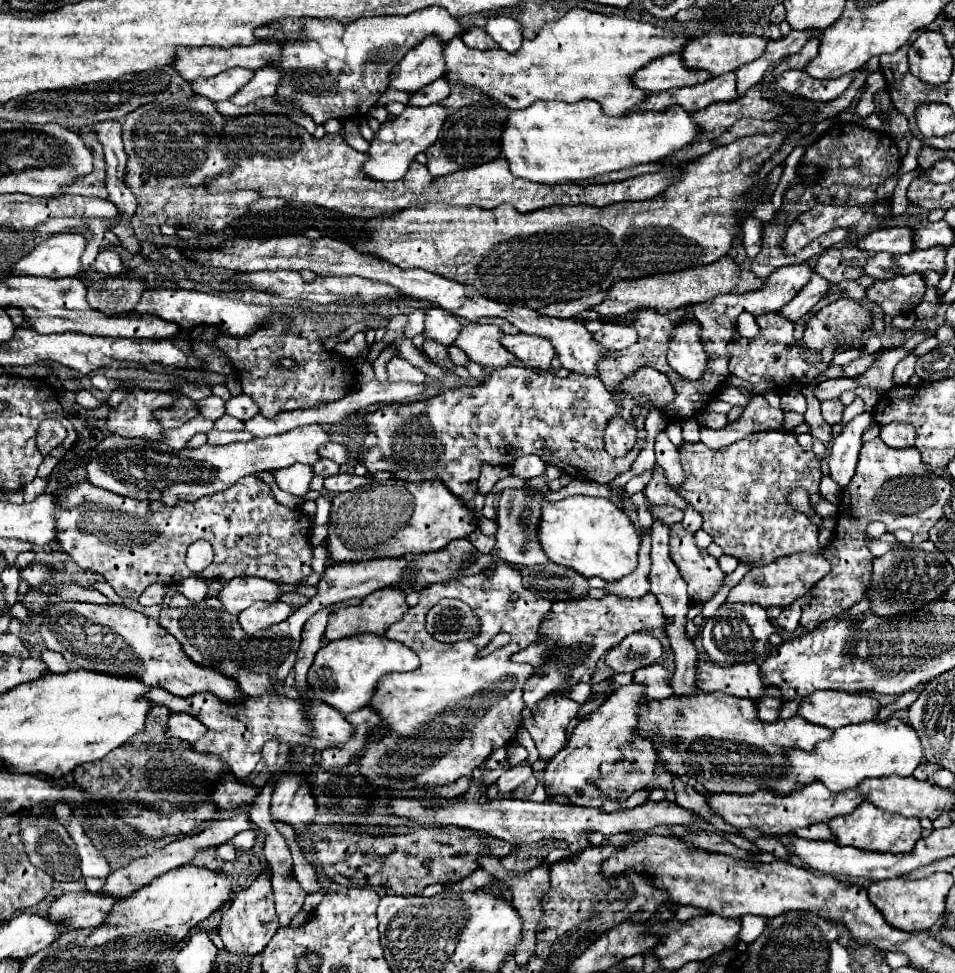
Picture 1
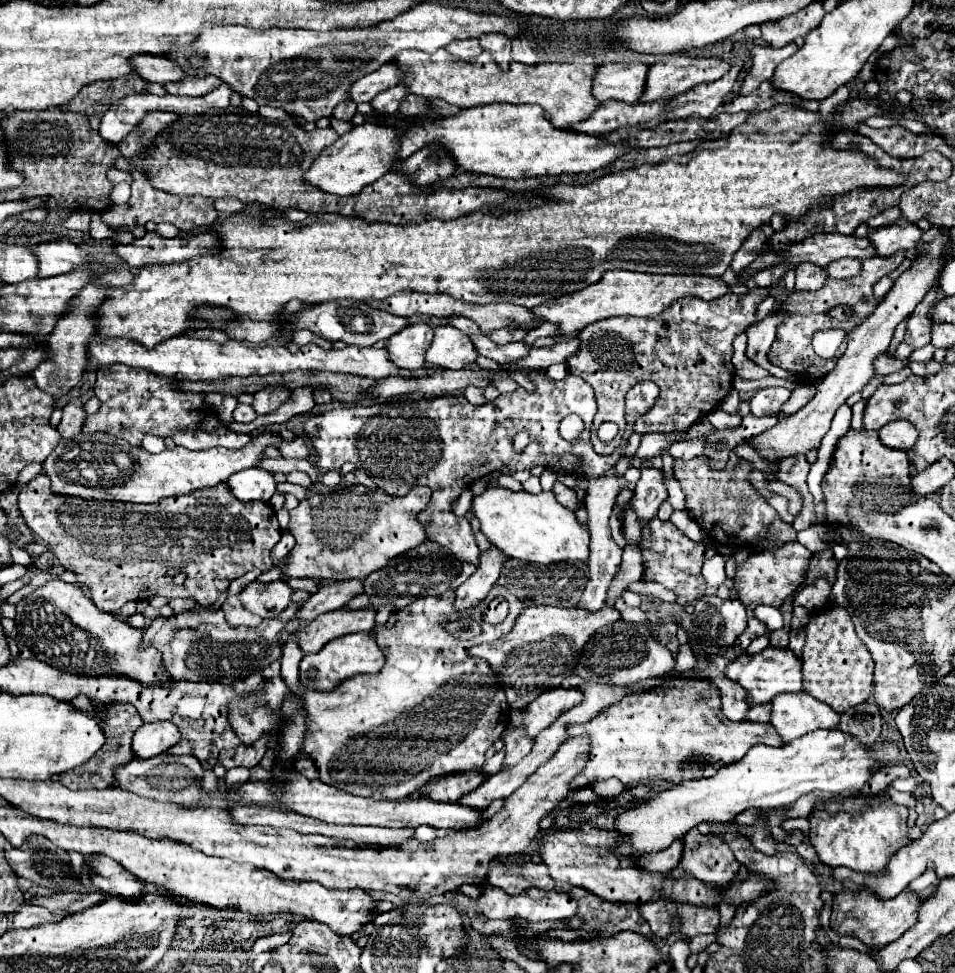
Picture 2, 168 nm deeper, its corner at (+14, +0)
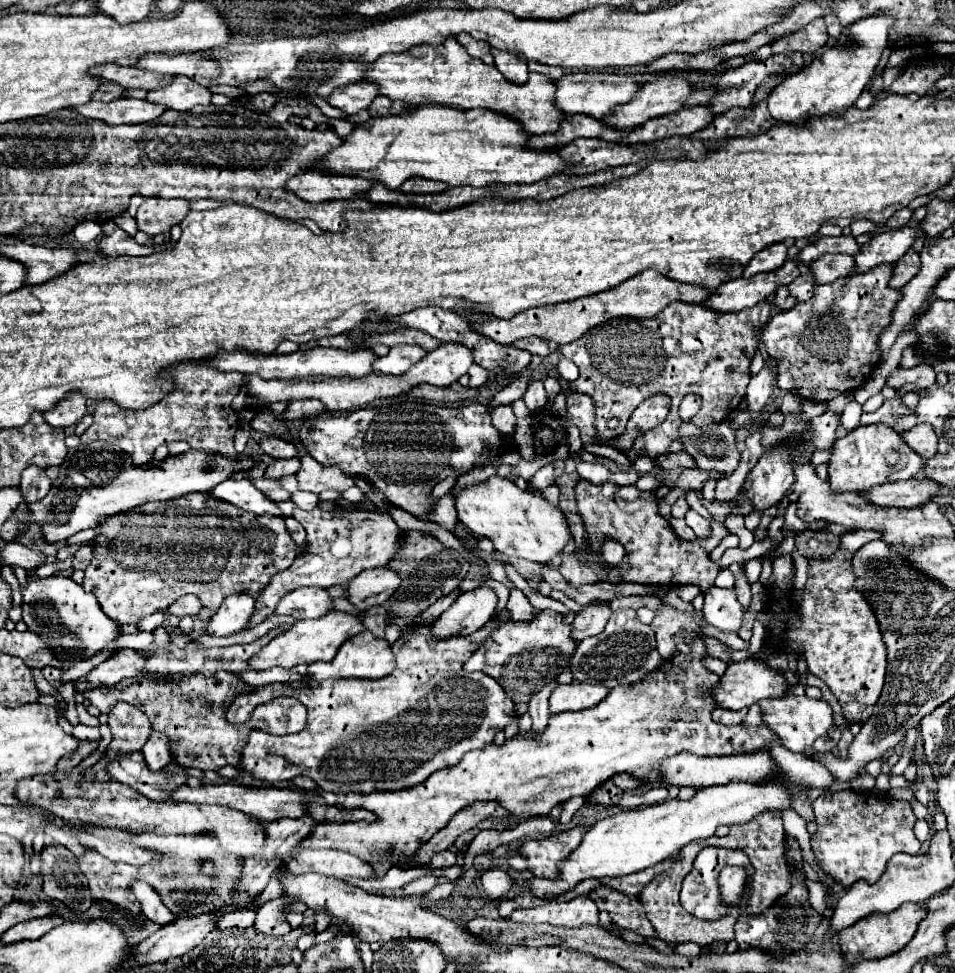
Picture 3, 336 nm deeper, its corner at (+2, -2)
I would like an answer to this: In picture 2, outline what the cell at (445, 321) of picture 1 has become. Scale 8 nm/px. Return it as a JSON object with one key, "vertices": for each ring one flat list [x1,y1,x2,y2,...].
{"vertices":[[422,321,416,325,408,325,398,335,392,335,386,341,386,349,392,363,396,363,396,367,400,369,422,369,424,353,430,347,432,337,434,329]]}

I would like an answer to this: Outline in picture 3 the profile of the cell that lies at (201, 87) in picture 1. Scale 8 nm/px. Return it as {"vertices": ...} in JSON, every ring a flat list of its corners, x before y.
{"vertices":[[176,75,172,85,150,91,146,99,158,101,160,105,166,105,176,111,190,111,196,105,212,105,210,89,198,85,196,81,190,81,190,77,182,77,182,75]]}

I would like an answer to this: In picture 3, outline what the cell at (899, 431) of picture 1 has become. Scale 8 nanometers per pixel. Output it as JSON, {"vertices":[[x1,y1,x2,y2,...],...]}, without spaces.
{"vertices":[[926,423,916,425,916,427,908,429,908,431,904,431,902,437,904,437,906,445,908,445,912,451,916,451,924,461,930,459,930,457,936,453,938,437,936,437,932,425,926,425]]}

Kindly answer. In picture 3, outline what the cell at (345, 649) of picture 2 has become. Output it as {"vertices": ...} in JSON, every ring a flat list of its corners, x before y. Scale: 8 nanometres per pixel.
{"vertices":[[370,631,360,633,358,637,350,637,350,641,346,641,336,657,330,663,322,663,316,661,308,667,308,675,314,677,316,681,324,681,324,679,340,679,340,677,358,677,358,679,382,679,386,675,390,675,396,667,390,643,386,639,378,639,374,637]]}

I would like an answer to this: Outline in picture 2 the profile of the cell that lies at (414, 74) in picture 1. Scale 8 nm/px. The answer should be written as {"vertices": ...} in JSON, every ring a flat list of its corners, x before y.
{"vertices":[[386,63,380,69,376,69,374,73,364,75,362,79,358,79,354,85,350,85,350,95,348,99,354,103,368,103,372,101,378,93,400,85,402,79,402,71,394,65,394,63]]}

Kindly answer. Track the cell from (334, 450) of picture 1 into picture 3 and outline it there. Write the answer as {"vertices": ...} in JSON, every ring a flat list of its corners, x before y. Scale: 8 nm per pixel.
{"vertices":[[268,437,262,441,262,449,266,455,272,455,274,459,290,459,298,455,298,447,292,441,278,439,278,437]]}

